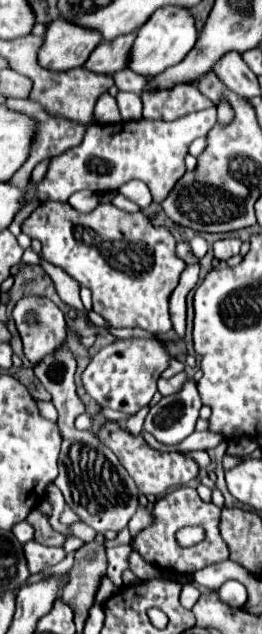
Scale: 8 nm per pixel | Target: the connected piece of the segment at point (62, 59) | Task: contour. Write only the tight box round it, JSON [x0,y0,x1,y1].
[37,19,101,73]

